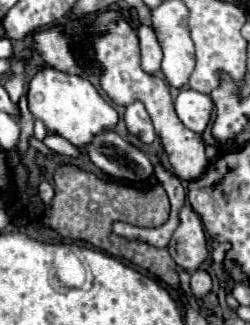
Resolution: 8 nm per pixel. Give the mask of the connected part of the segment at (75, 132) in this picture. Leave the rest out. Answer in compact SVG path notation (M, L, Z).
M43 68L31 78L27 100L31 114L39 118L47 130L63 136L77 148L85 148L97 134L111 130L119 122L117 110L97 94L87 78L67 76L53 68Z

